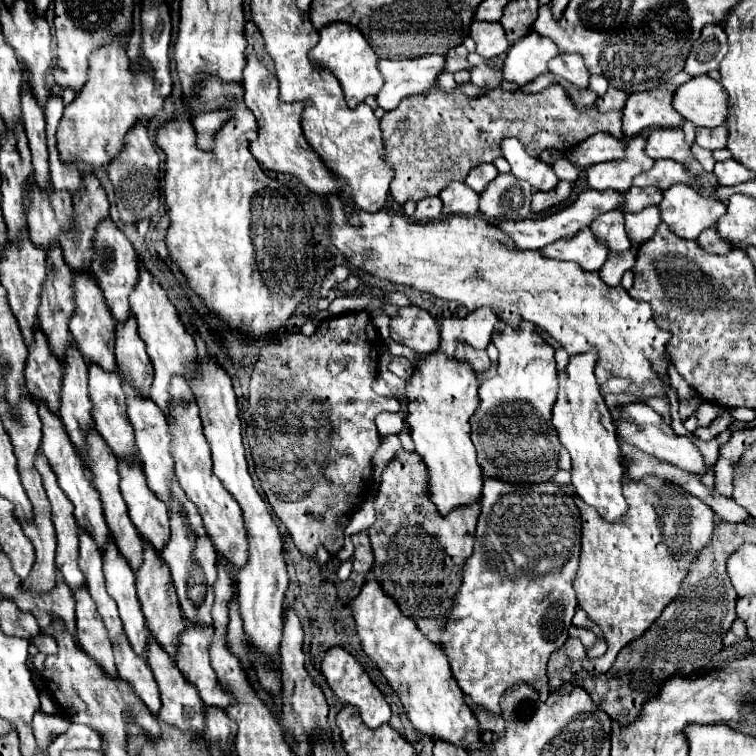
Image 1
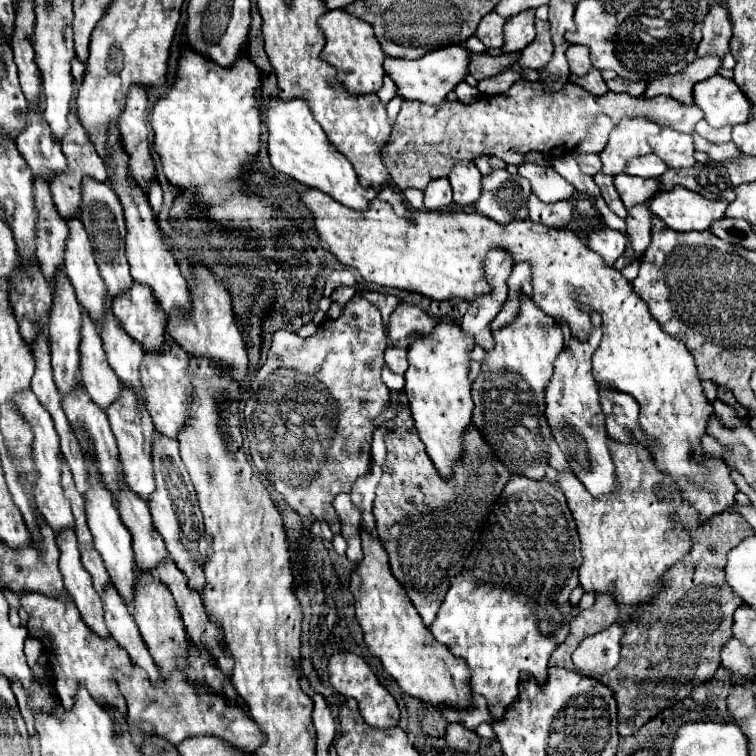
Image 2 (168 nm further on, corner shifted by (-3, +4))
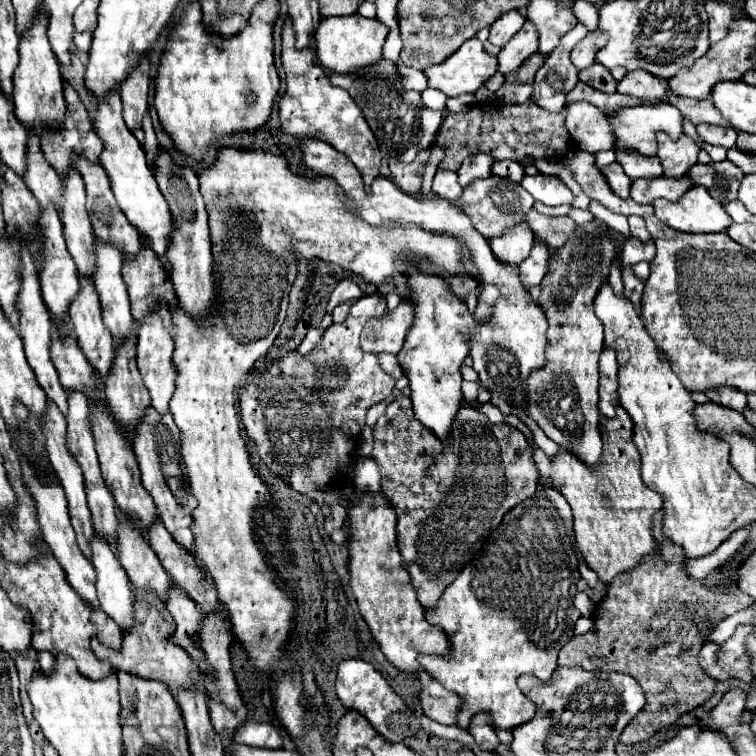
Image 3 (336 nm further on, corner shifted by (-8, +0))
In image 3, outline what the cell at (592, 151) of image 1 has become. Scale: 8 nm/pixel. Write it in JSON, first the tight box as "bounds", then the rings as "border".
{"bounds":[566,101,614,153],"border":[[[576,101],[566,107],[566,129],[576,147],[588,153],[606,151],[614,143],[608,117],[588,101]]]}

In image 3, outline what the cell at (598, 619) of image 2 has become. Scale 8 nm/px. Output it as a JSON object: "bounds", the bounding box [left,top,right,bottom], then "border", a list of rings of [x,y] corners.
{"bounds":[558,513,752,745],"border":[[[656,513],[653,516],[652,534],[660,544],[658,553],[652,557],[644,557],[642,565],[636,565],[632,573],[622,573],[620,577],[614,577],[606,585],[606,597],[596,605],[592,613],[594,629],[588,631],[586,635],[570,639],[570,643],[560,651],[560,657],[558,657],[560,665],[580,665],[580,667],[588,665],[588,657],[594,657],[594,655],[608,657],[612,671],[628,673],[640,683],[640,687],[646,693],[646,705],[620,733],[620,743],[624,745],[648,741],[656,731],[660,731],[662,727],[670,727],[680,715],[700,707],[704,701],[712,697],[716,681],[702,671],[698,663],[698,651],[708,641],[708,635],[714,631],[714,627],[722,619],[726,619],[736,611],[748,609],[752,605],[752,599],[740,589],[734,589],[734,585],[730,587],[730,593],[722,593],[722,587],[708,589],[700,585],[698,579],[686,577],[682,569],[682,563],[686,561],[686,557],[680,547],[676,547],[668,539],[663,541],[662,519],[658,516],[656,518],[655,515]]]}

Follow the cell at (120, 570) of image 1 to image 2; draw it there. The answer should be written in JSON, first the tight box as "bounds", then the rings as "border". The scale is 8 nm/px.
{"bounds":[85,467,139,603],"border":[[[89,467],[89,475],[91,475],[91,489],[87,491],[85,497],[85,505],[87,505],[87,523],[91,527],[91,533],[95,537],[95,549],[101,553],[109,579],[113,583],[113,587],[117,589],[117,593],[129,603],[133,601],[133,593],[135,587],[139,583],[139,573],[135,569],[135,559],[133,559],[133,547],[131,547],[131,533],[127,531],[127,527],[123,527],[117,505],[113,501],[113,495],[97,481],[97,469]]]}

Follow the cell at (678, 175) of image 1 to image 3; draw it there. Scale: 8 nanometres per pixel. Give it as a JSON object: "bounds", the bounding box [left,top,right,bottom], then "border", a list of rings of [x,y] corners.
{"bounds":[614,145,662,179],"border":[[[614,145],[614,153],[616,153],[616,161],[622,165],[624,173],[630,179],[656,179],[662,175],[662,165],[658,157],[640,157],[640,153],[632,153],[632,149],[616,149],[616,145]]]}

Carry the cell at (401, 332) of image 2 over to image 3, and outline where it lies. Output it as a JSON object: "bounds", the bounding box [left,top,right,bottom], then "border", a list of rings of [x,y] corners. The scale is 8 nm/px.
{"bounds":[360,301,414,353],"border":[[[400,301],[394,311],[386,311],[384,317],[372,317],[360,335],[360,345],[370,353],[398,353],[404,345],[404,337],[414,321],[414,307],[408,301]]]}

